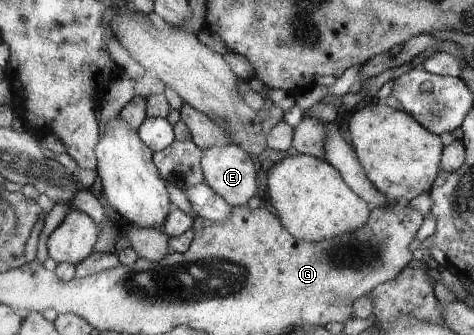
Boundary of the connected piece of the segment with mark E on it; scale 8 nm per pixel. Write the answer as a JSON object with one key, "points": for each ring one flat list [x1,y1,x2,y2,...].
{"points":[[234,143,210,147,201,158,205,183,231,207,248,204,256,194,256,168,250,156]]}

